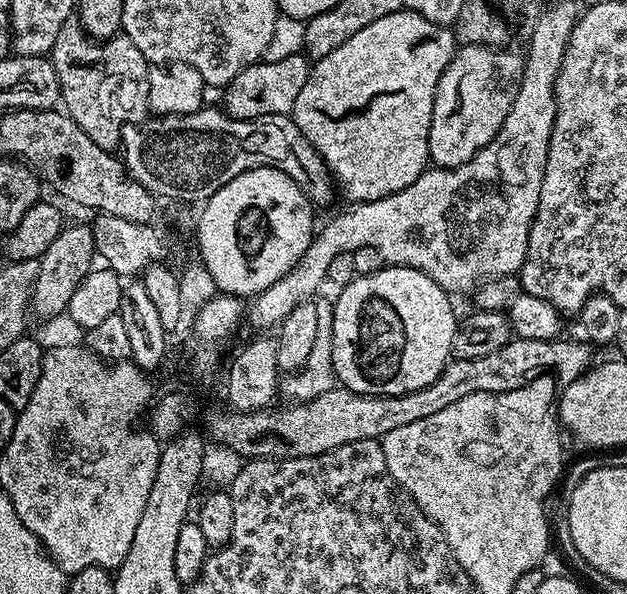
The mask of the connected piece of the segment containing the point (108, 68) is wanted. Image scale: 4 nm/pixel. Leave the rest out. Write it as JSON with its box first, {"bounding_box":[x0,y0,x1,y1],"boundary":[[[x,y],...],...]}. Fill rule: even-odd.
{"bounding_box":[51,18,150,152],"boundary":[[[71,18],[63,22],[59,30],[59,38],[55,38],[55,46],[51,53],[55,66],[55,74],[61,87],[60,103],[69,117],[82,130],[87,130],[87,138],[95,142],[103,150],[113,152],[121,147],[121,132],[130,126],[136,126],[150,115],[149,111],[149,61],[139,54],[139,46],[131,42],[124,34],[112,36],[110,40],[95,40],[83,30],[80,20]]]}

